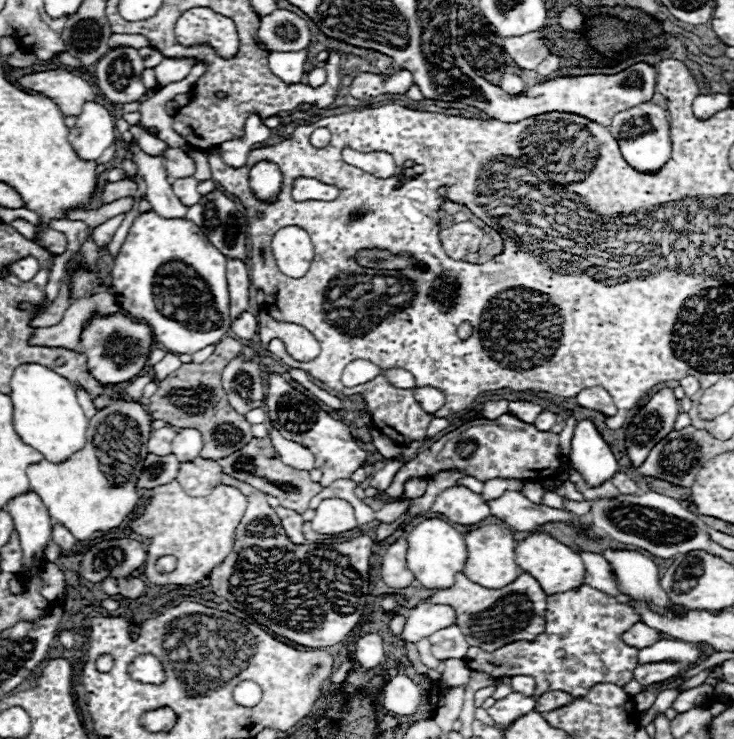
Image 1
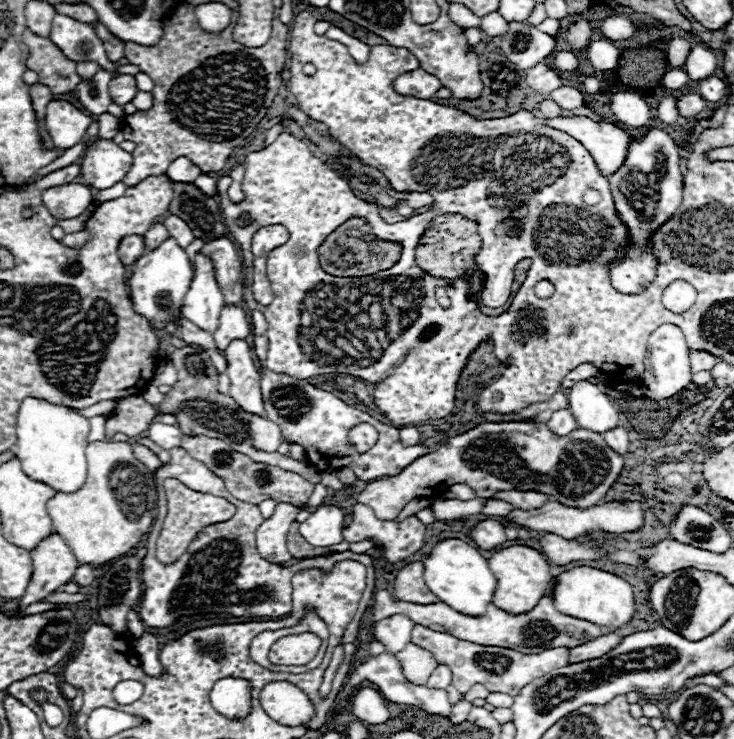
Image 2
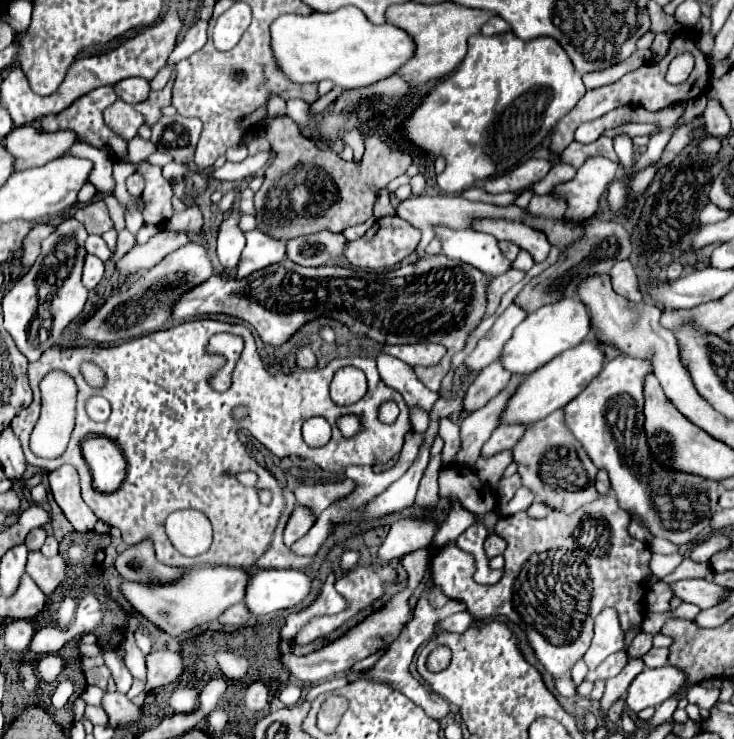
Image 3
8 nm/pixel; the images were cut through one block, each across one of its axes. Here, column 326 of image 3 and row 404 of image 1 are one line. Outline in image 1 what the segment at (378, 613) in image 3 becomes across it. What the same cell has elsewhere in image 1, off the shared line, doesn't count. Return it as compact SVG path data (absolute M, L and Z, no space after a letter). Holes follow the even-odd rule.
M664 388L656 392L646 402L646 406L642 406L632 416L624 434L624 446L634 468L638 468L646 460L648 452L664 436L668 436L668 432L674 430L678 414L680 414L680 400L674 398L672 388Z

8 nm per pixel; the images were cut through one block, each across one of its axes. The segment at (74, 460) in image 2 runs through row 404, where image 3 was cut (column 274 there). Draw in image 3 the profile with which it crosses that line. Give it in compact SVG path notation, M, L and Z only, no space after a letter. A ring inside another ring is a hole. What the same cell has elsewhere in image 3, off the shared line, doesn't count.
M344 6L328 14L284 14L272 22L270 34L274 60L294 84L332 80L342 88L362 88L394 74L412 56L414 48L412 38L404 30L390 24L376 26L356 6Z

